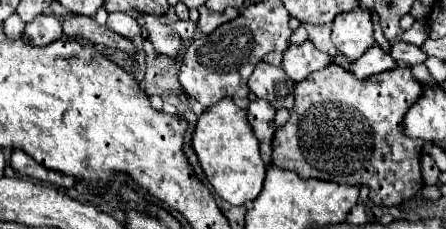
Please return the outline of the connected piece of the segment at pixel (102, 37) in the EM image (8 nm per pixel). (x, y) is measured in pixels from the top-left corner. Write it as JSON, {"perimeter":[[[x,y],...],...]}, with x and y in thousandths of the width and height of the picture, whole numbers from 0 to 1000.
{"perimeter":[[[152,70],[143,87],[143,148],[166,157],[166,166],[188,166],[206,192],[233,192],[242,210],[274,218],[291,245],[305,236],[305,192],[269,148],[256,148],[238,114],[220,114],[215,87],[206,79],[184,79],[184,70]]]}

